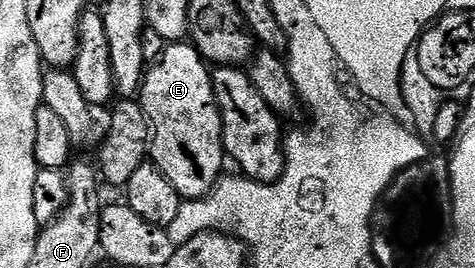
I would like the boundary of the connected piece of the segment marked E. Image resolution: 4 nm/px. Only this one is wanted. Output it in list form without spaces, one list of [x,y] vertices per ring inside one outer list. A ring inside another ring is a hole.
[[[171,43],[163,50],[157,63],[146,70],[141,86],[141,104],[147,113],[148,121],[153,123],[149,142],[149,157],[162,171],[165,179],[177,187],[179,196],[184,199],[203,197],[224,176],[223,136],[221,135],[221,111],[213,95],[212,70],[208,62],[190,43]]]

